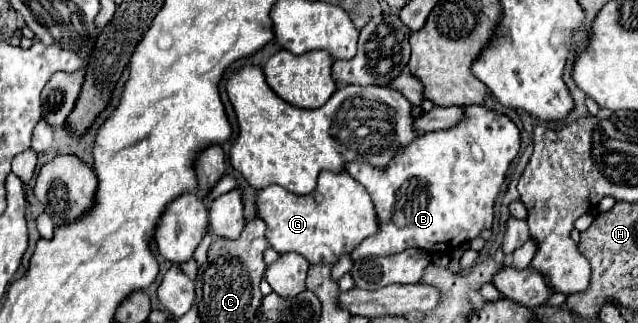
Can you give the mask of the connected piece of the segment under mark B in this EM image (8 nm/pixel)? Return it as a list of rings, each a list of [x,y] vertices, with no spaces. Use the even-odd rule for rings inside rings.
[[[465,106],[461,124],[449,130],[433,132],[425,142],[413,140],[409,146],[401,148],[383,170],[367,162],[347,162],[345,170],[367,188],[379,222],[377,232],[365,238],[357,250],[353,250],[353,260],[399,254],[407,248],[423,248],[431,254],[443,254],[463,242],[471,242],[483,228],[491,228],[495,198],[501,190],[511,160],[519,152],[519,146],[519,128],[505,114],[485,106]]]

